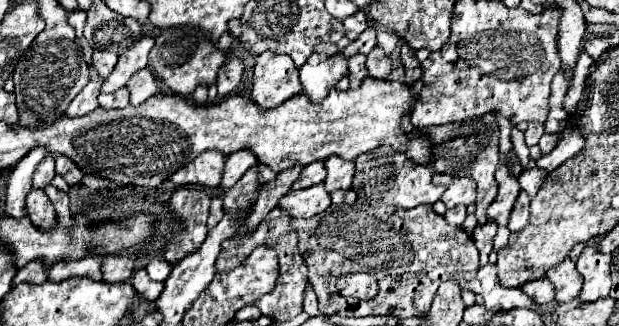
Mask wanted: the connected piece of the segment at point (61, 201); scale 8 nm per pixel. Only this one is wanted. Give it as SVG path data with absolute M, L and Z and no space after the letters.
M50 184L50 186L46 186L46 188L44 188L44 192L48 194L50 202L54 204L60 224L62 224L64 228L68 228L68 230L70 230L72 214L70 214L70 208L68 208L68 194L66 194L66 192L62 192L62 190L58 190L58 188L54 188L52 184Z

